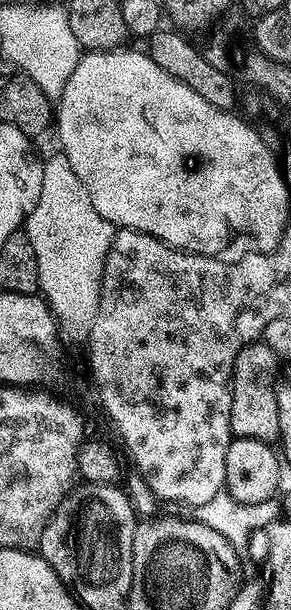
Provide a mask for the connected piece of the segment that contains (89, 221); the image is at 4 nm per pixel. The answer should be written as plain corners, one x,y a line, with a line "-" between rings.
55,151
43,163
43,186
39,201
26,217
23,226
35,250
38,264
37,284
57,320
58,330
65,338
84,342
93,330
97,318
98,303
101,302
102,273
105,270
107,251
113,241
115,227
95,210
91,197
83,187
82,180
75,174
71,161
65,153

